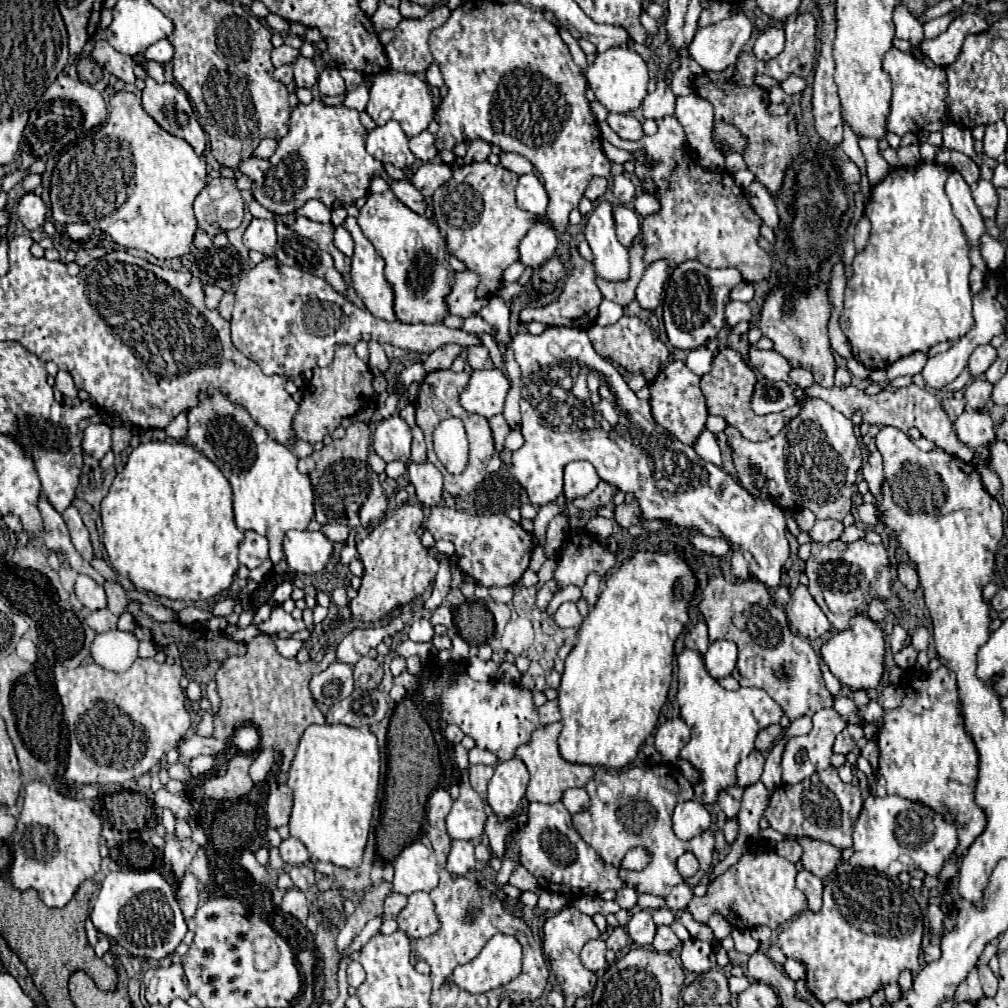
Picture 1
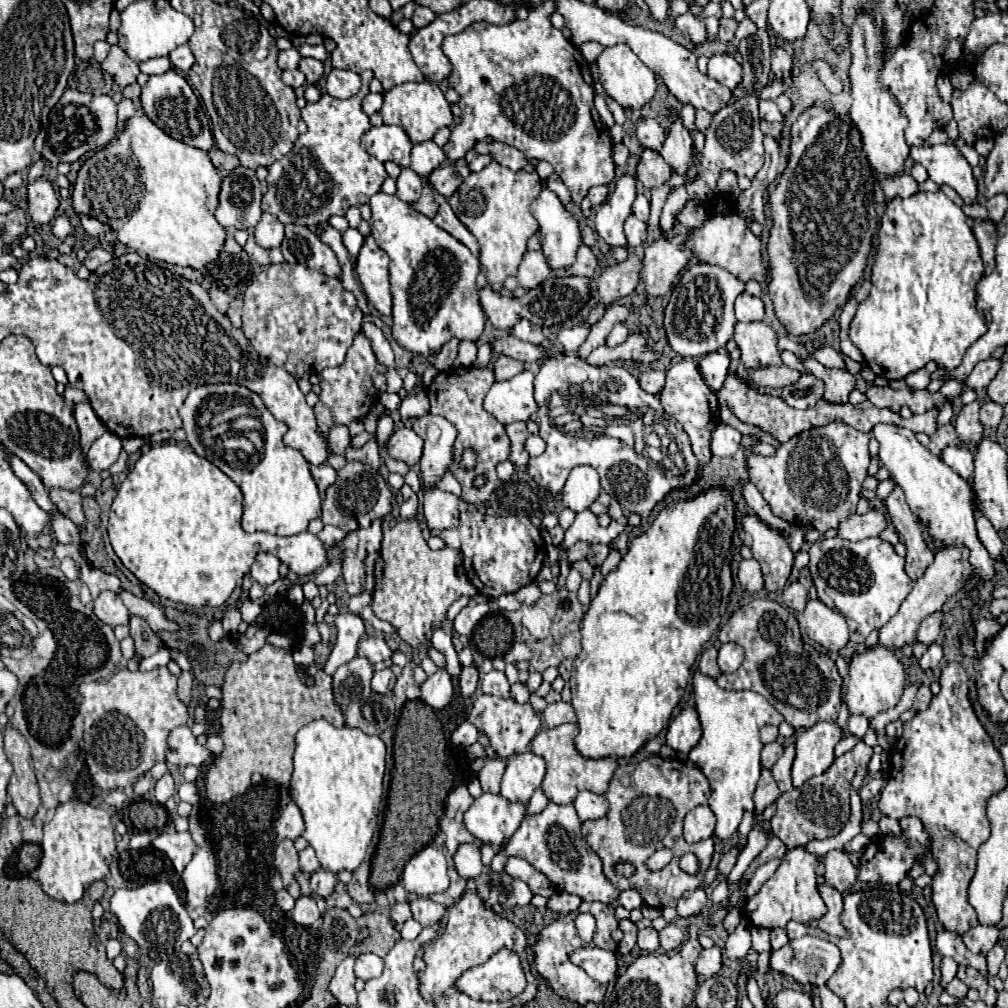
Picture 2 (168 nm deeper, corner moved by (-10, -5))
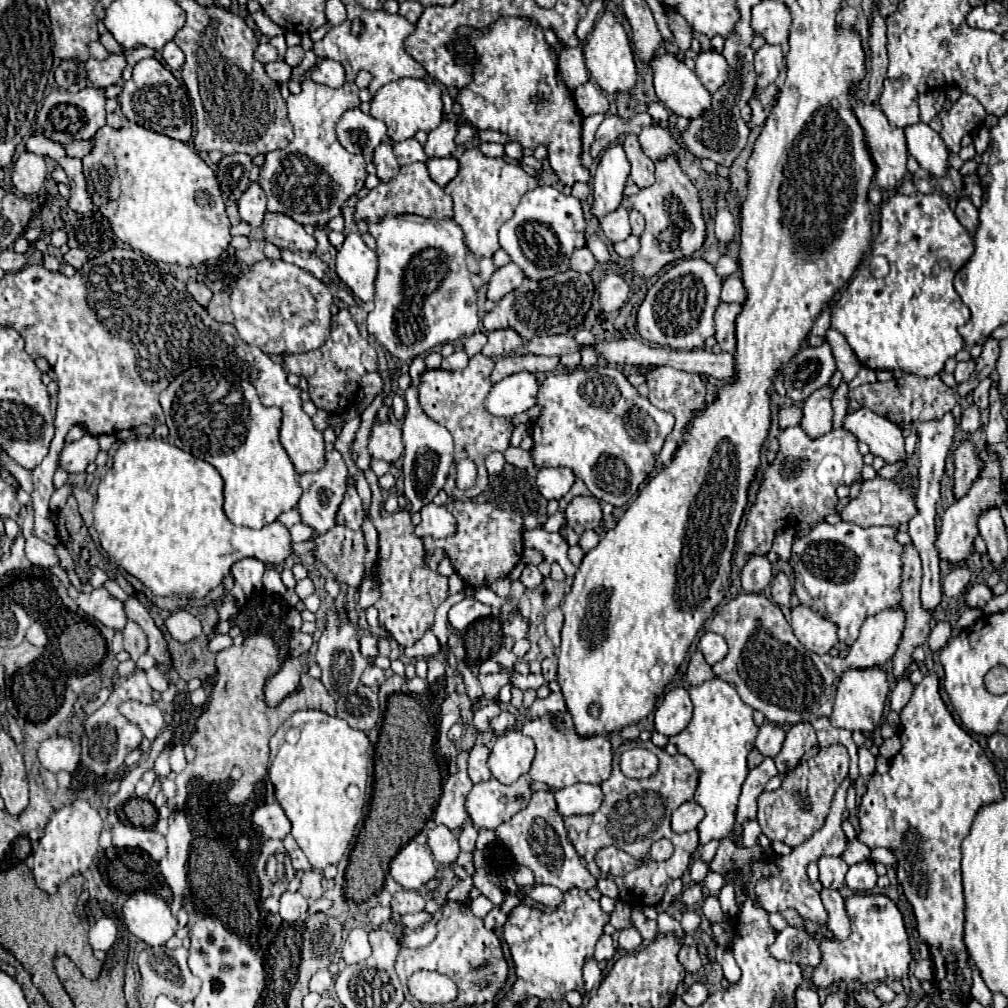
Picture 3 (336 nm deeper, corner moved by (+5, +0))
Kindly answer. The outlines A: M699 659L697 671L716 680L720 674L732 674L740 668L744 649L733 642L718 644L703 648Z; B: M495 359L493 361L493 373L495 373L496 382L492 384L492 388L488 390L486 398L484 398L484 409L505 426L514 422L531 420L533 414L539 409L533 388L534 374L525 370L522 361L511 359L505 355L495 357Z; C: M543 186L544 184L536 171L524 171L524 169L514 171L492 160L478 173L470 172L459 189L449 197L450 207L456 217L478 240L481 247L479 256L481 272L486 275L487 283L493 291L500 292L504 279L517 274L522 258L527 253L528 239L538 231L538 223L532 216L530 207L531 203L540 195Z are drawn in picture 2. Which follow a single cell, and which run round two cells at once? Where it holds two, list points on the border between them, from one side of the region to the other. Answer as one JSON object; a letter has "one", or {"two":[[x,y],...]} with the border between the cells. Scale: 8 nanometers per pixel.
{"A":{"two":[[718,645],[716,648],[716,661],[721,673]]},"B":{"two":[[525,370],[522,370],[508,380],[496,381]]},"C":"one"}

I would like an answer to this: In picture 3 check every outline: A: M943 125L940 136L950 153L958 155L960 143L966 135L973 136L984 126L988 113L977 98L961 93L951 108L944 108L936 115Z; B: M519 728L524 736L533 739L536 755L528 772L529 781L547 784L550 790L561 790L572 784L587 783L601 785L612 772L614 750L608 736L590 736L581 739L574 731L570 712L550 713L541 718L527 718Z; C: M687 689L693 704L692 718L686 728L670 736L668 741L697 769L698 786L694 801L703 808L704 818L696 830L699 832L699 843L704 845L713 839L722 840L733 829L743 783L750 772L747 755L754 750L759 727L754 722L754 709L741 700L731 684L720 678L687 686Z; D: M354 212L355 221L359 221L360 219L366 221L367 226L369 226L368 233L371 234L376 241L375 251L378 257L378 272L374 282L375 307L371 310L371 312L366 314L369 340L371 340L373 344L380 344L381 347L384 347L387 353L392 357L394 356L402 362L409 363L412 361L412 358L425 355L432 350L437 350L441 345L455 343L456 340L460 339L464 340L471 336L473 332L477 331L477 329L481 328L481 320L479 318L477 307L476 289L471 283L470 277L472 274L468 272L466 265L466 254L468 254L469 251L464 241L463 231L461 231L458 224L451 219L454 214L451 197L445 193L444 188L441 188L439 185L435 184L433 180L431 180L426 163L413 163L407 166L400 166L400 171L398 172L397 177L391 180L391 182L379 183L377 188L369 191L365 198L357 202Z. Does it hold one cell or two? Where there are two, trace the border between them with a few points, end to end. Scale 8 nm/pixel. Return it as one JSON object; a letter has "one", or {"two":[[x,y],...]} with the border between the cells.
{"A":"one","B":"one","C":"one","D":{"two":[[450,218],[436,219],[414,213],[402,213],[398,216],[388,215],[366,221]]}}

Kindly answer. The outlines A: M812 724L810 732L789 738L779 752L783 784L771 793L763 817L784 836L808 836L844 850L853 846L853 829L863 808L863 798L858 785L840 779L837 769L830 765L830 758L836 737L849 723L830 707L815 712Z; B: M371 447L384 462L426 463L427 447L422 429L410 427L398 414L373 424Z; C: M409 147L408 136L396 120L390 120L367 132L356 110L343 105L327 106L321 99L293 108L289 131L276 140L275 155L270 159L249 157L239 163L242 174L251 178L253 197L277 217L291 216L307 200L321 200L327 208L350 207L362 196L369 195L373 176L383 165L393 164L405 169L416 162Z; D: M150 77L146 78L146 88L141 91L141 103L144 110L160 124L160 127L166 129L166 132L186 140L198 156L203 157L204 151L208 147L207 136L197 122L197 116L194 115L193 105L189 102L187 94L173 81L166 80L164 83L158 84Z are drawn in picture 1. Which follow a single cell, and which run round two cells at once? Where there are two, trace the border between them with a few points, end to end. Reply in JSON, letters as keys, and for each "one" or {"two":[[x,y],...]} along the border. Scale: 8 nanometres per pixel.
{"A":{"two":[[830,766],[816,771],[810,777],[797,783],[783,784]]},"B":{"two":[[411,427],[410,444],[410,461]]},"C":{"two":[[367,132],[365,136],[365,149],[383,164]]},"D":"one"}

